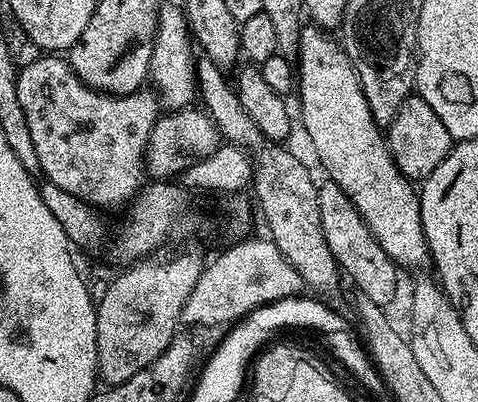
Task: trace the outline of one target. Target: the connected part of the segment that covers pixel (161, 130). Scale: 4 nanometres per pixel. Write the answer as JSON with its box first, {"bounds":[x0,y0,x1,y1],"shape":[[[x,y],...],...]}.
{"bounds":[143,107,220,183],"shape":[[[188,107],[164,112],[156,121],[145,147],[143,167],[146,176],[159,183],[178,178],[193,163],[213,155],[220,143],[219,128],[212,121],[210,113],[202,108]]]}

